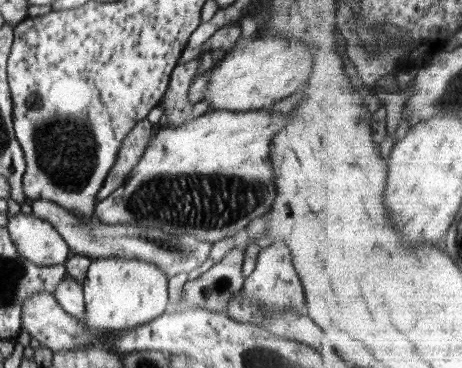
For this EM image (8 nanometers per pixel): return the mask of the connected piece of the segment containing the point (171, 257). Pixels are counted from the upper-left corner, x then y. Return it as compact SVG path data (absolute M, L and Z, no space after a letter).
M39 198L30 201L33 215L51 223L58 233L64 238L69 249L74 253L98 258L130 258L142 262L152 263L158 267L168 279L180 273L188 274L200 267L210 257L213 243L200 241L192 235L170 235L162 229L146 228L130 223L124 225L106 225L98 217L93 215L90 221L84 221L82 217L64 209L57 203Z

